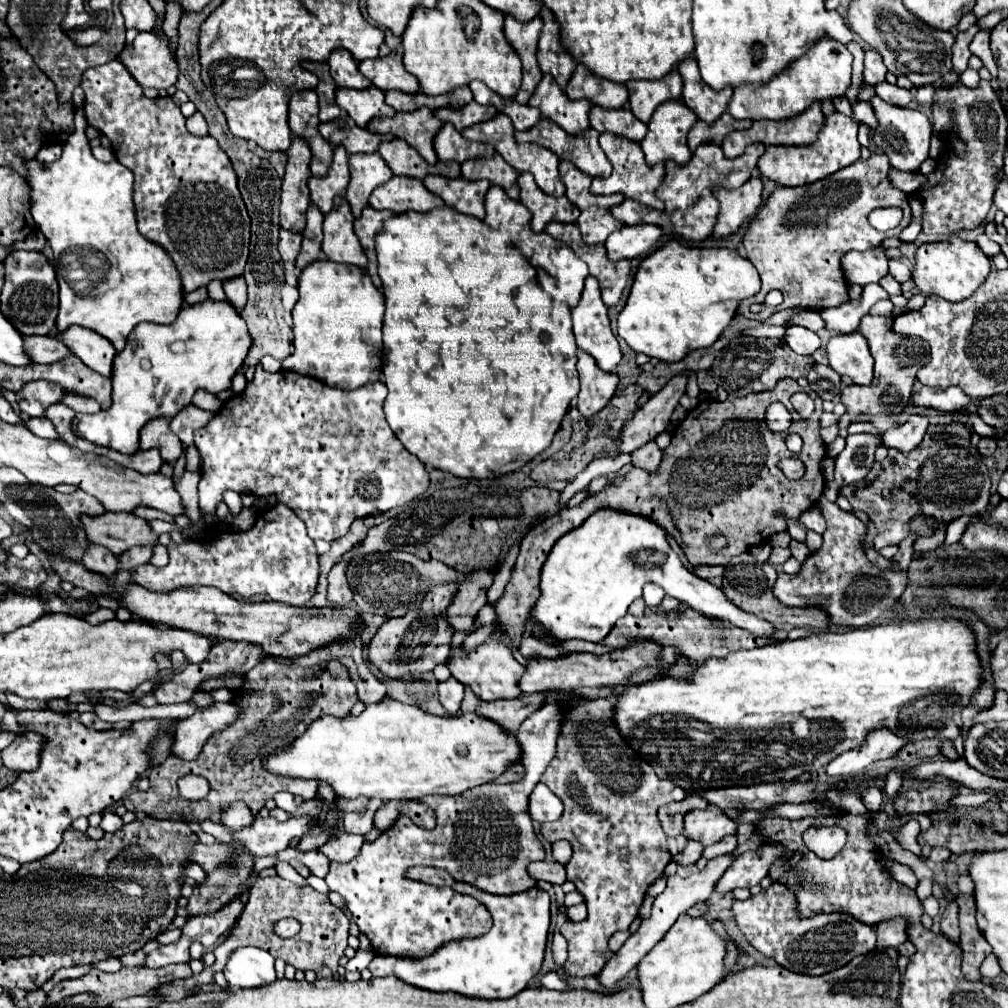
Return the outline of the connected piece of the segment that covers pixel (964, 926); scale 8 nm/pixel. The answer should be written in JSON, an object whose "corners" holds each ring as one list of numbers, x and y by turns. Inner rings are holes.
{"corners":[[959,893,957,903,959,903,959,929,961,929,959,945,963,949,961,971,963,971,963,977,967,977,969,981,979,981,981,979,979,967,981,967,983,959,991,953,991,945,981,935,977,921,975,921,975,915,977,915,975,897]]}

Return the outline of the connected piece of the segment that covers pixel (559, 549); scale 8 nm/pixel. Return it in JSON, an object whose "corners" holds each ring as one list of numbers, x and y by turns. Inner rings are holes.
{"corners":[[597,509,593,515,589,515,577,529,565,533,551,549,543,569,541,569,541,597,535,603,535,609,531,611,531,619,539,621,549,633,553,633,559,639,585,639,585,641,601,641,615,625,617,619,621,619,629,605,641,597,641,589,645,583,657,583,665,589,667,595,679,599,683,605,711,615,711,617,719,617,719,619,727,619,729,623,733,623,735,627,747,629,753,635,771,635,775,631,775,627,771,627,767,621,757,619,751,613,745,613,741,609,737,609,735,605,731,605,731,601,727,601,721,593,719,587,711,585,705,579,699,579,697,575,693,575,679,559,679,555,671,549,669,539,667,539,667,531,657,525,655,521,651,521,645,515,637,515,637,513,627,513,627,511,619,511,619,509]]}

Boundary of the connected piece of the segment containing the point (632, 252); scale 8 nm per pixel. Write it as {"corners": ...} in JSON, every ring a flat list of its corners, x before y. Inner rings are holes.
{"corners":[[623,225,615,233,611,233,611,237,605,241,607,257,611,257,609,261,635,259,639,255,649,253,659,237,661,229,657,225,639,225,639,227]]}

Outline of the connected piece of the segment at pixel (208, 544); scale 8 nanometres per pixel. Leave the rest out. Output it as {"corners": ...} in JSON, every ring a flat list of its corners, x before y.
{"corners":[[277,503,259,513,249,531,211,531,209,539,171,543,167,567,143,563,131,571,131,577,135,583,157,593,193,585,211,585,235,599,251,603,283,601,287,605,307,605,315,595,319,581,319,555,295,511,287,509,285,503]]}

